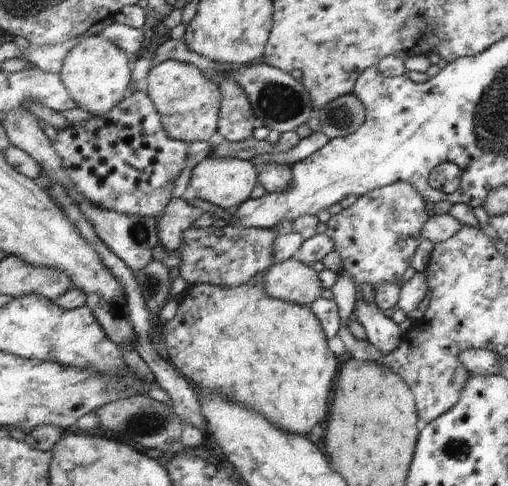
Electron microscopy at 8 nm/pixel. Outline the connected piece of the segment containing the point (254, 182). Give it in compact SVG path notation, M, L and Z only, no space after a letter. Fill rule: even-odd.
M209 156L193 170L191 180L193 194L224 209L235 209L248 202L255 188L260 185L258 166L252 161L237 158L217 158Z

